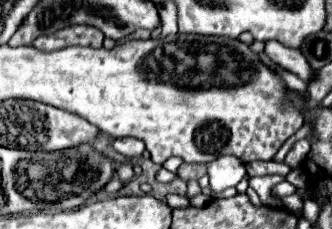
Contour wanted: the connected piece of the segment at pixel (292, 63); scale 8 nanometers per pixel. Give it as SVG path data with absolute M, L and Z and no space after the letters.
M266 42L266 54L268 58L280 66L282 70L288 70L292 74L296 74L298 78L302 78L306 84L316 76L316 70L310 68L306 56L300 52L300 50L294 50L294 48L286 48L284 44L280 42Z

